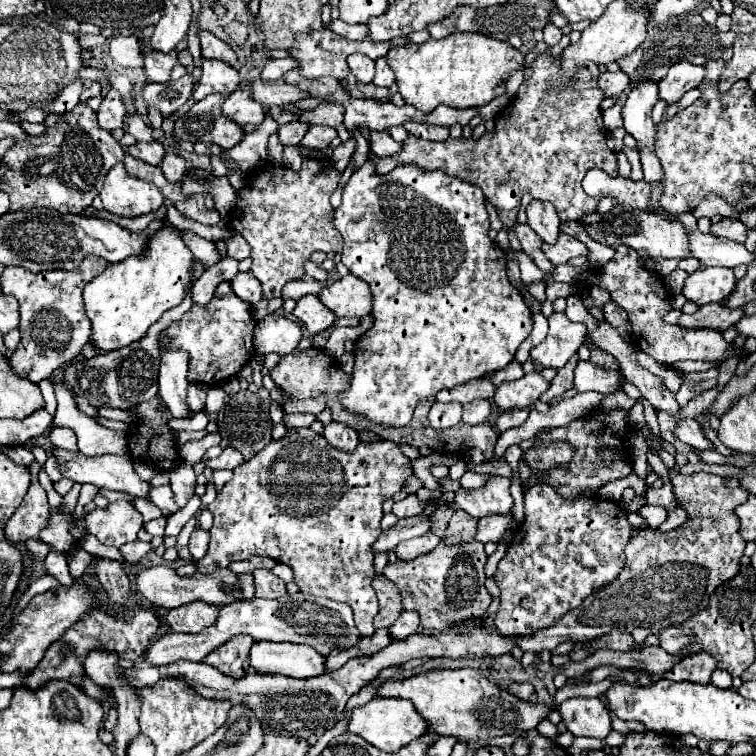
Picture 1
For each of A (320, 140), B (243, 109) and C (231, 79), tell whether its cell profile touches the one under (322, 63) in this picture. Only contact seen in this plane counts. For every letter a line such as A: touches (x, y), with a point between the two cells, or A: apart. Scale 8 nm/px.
A: apart
B: apart
C: apart

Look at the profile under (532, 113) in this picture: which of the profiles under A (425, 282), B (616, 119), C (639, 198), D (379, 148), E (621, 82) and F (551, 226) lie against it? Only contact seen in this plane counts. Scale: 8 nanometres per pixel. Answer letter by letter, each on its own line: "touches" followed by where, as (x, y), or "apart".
A: touches (428, 169)
B: touches (603, 122)
C: touches (590, 171)
D: touches (387, 156)
E: touches (600, 88)
F: touches (552, 205)

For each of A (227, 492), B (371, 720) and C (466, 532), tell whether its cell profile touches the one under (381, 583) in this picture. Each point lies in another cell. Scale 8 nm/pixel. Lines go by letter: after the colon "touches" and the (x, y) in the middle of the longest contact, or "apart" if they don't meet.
A: touches (377, 601)
B: apart
C: apart

